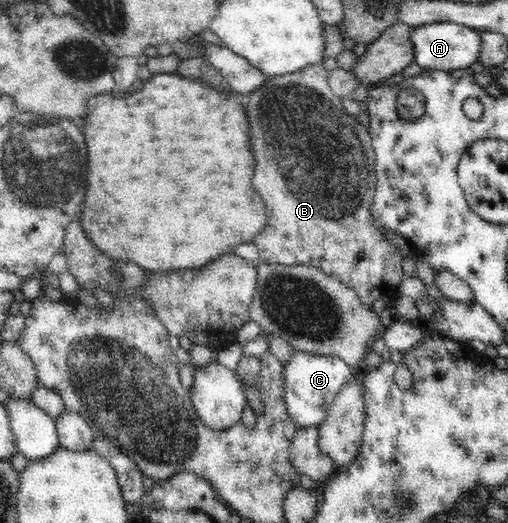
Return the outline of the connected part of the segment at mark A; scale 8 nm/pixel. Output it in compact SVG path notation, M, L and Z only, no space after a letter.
M435 22L433 24L413 27L410 41L414 45L414 63L422 70L457 70L467 69L478 61L482 48L482 32L458 23Z

